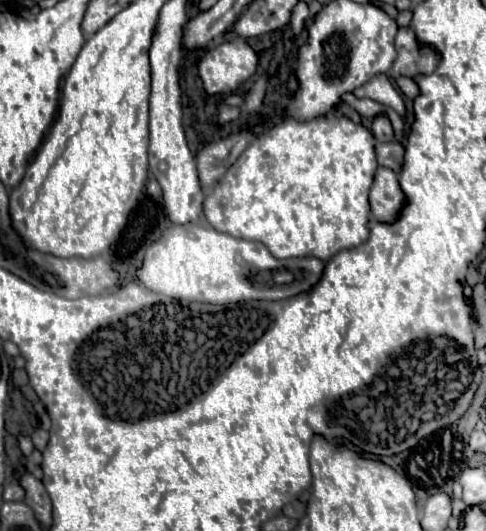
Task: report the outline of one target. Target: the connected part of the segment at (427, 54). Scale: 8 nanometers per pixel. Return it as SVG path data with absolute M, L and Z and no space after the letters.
M408 27L398 29L396 51L398 51L398 57L396 57L392 71L390 71L390 75L394 79L400 75L406 75L410 79L420 73L430 75L436 67L436 51L432 47L420 45L416 41L416 35Z

